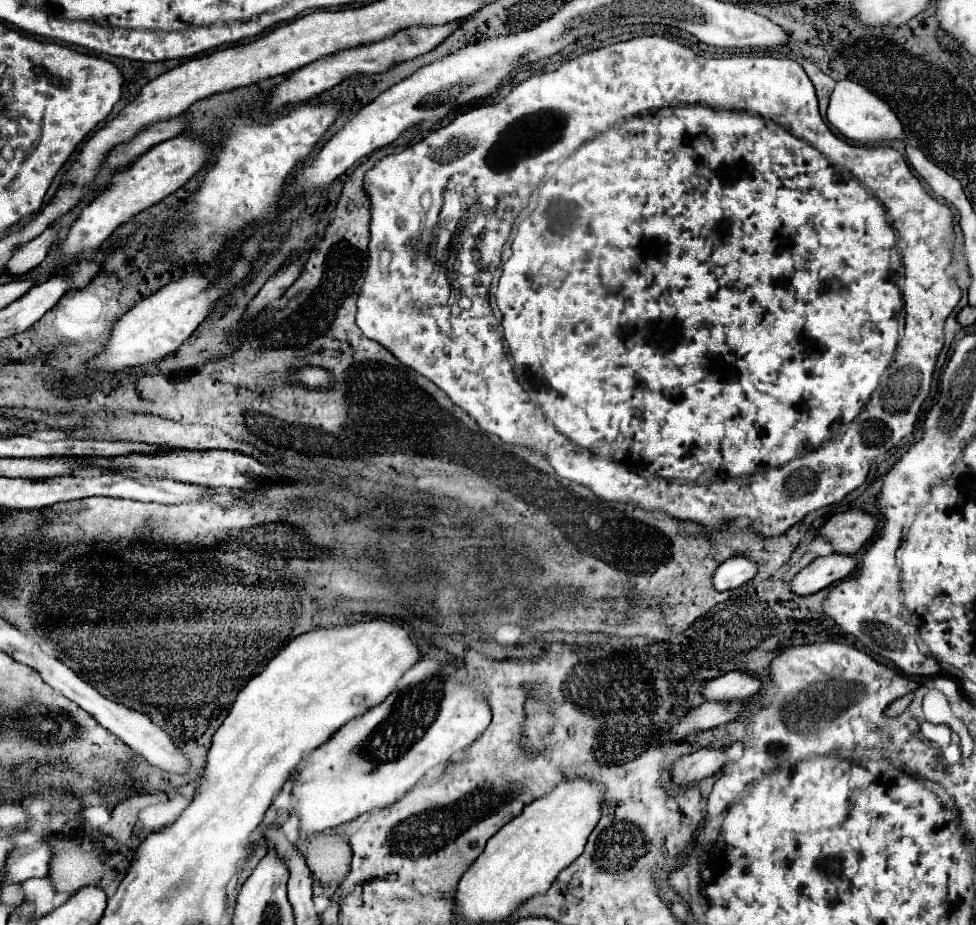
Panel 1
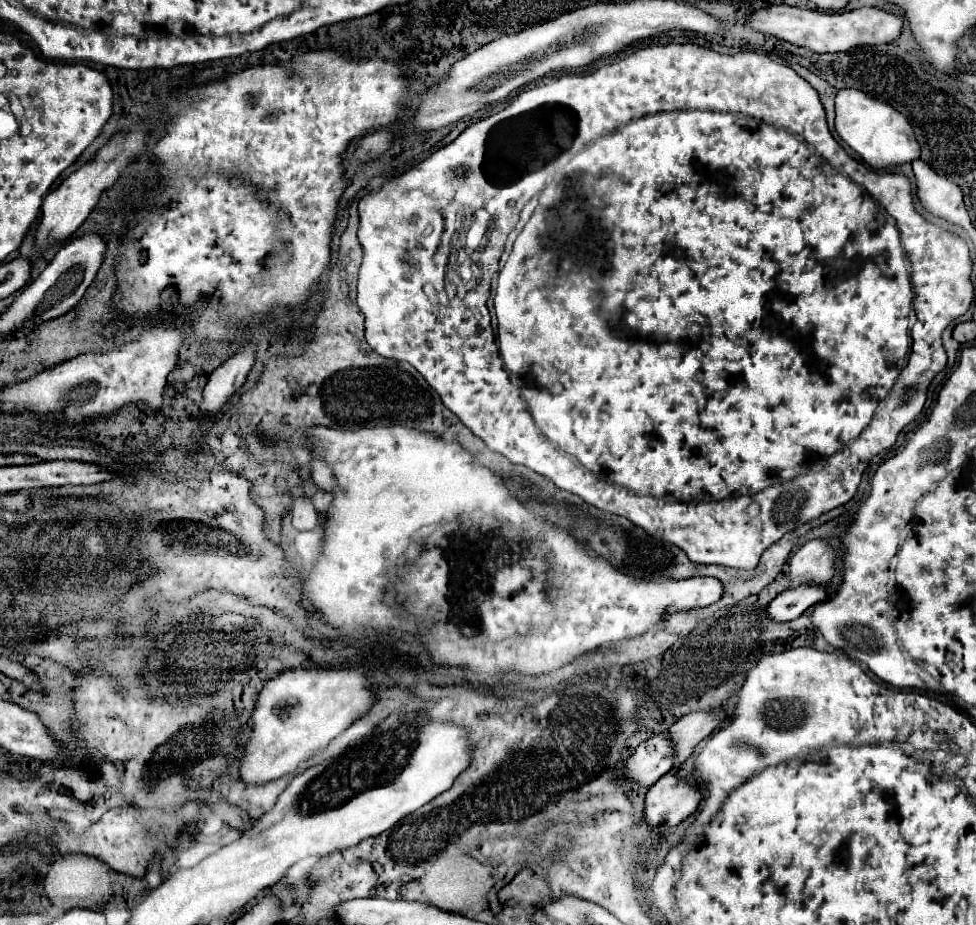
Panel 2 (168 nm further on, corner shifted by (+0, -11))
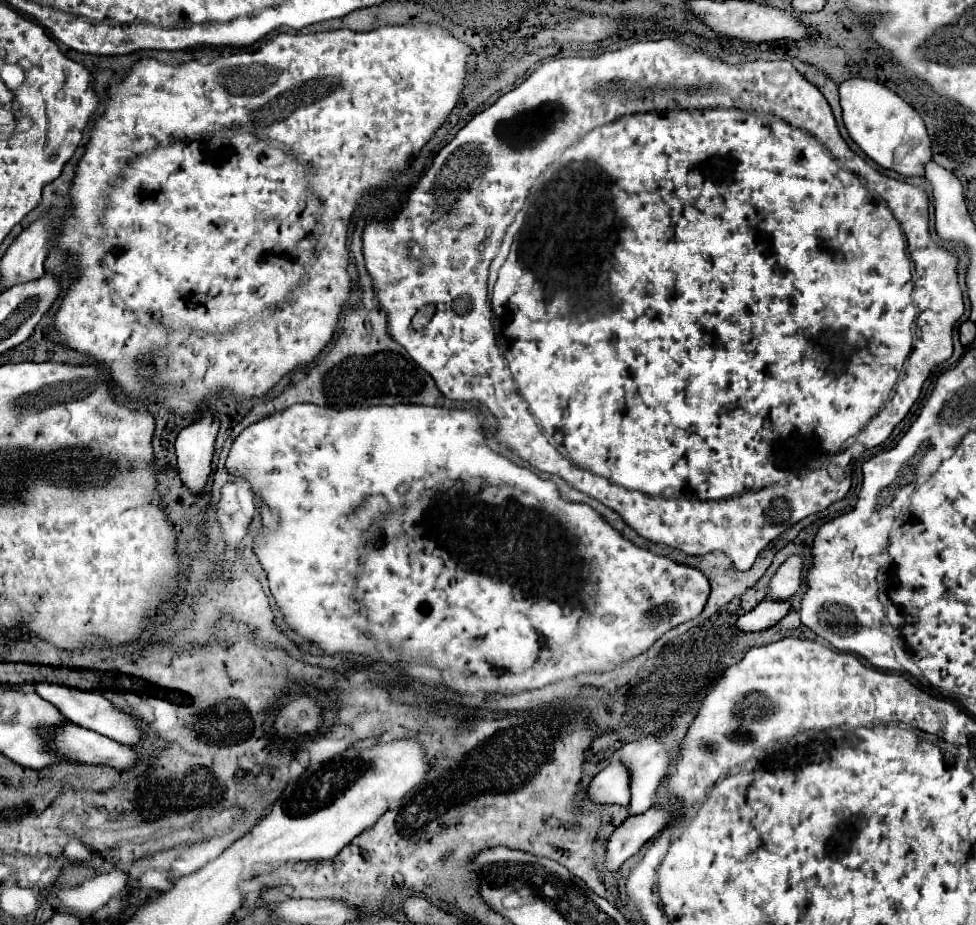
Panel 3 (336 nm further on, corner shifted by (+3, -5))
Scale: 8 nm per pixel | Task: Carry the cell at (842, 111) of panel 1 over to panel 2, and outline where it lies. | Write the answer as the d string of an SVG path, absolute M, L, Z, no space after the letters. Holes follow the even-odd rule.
M841 89L835 97L835 131L837 135L873 169L911 163L919 159L919 143L909 121L891 105L867 97L859 89Z

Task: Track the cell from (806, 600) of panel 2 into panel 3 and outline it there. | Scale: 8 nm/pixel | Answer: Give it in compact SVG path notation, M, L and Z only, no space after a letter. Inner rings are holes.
M764 599L762 603L758 603L750 613L742 615L736 621L736 629L742 633L756 633L756 631L764 631L772 625L776 625L786 613L790 611L790 603L788 601L772 601L772 599Z

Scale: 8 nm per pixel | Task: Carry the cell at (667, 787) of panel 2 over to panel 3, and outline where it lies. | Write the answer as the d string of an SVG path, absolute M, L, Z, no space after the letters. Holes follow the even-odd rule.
M648 809L642 815L628 817L606 841L604 867L608 871L618 871L628 857L632 857L666 825L668 817L670 813L666 809Z

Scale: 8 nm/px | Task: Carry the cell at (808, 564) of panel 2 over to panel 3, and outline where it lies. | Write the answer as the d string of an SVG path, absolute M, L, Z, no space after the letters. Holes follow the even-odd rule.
M798 555L788 557L770 581L770 599L776 599L776 601L790 599L800 589L802 567L804 567L804 561Z

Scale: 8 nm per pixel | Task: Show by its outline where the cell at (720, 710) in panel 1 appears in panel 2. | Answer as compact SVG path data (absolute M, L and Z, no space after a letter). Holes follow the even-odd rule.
M655 735L641 743L627 761L627 775L641 785L653 785L675 765L675 747L667 735Z

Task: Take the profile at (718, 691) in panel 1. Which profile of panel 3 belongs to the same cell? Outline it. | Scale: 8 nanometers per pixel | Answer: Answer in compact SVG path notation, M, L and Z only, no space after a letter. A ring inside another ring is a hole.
M646 737L618 749L614 759L626 765L630 773L632 801L628 805L628 815L640 815L648 811L658 785L672 763L664 743L658 737Z

